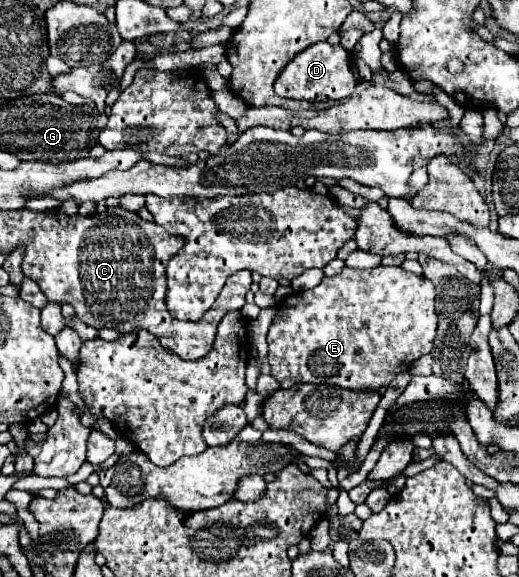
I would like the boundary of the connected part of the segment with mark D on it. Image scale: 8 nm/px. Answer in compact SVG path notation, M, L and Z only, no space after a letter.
M326 40L320 44L308 46L300 56L294 56L286 66L284 72L276 78L274 92L278 96L286 98L298 98L298 100L320 100L320 98L330 98L330 100L342 100L348 98L354 88L356 88L356 76L350 68L350 52L342 44L328 44Z

